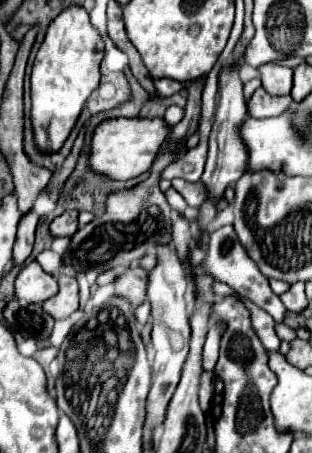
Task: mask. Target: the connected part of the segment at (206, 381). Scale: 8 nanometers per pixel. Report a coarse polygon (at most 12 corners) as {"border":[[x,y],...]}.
{"border":[[214,373],[200,375],[200,407],[210,411],[214,393]]}

